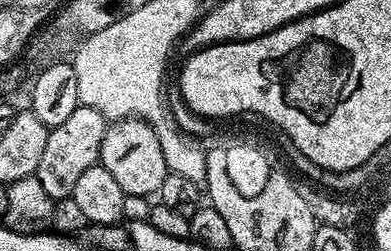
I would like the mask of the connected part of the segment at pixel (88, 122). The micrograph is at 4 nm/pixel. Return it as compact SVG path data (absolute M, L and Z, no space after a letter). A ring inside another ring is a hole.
M79 104L76 112L64 120L64 124L53 127L48 136L48 144L44 148L44 157L40 160L37 178L40 180L44 192L52 200L68 198L76 188L76 179L87 168L99 165L100 144L108 125L106 119L96 108L88 108Z

